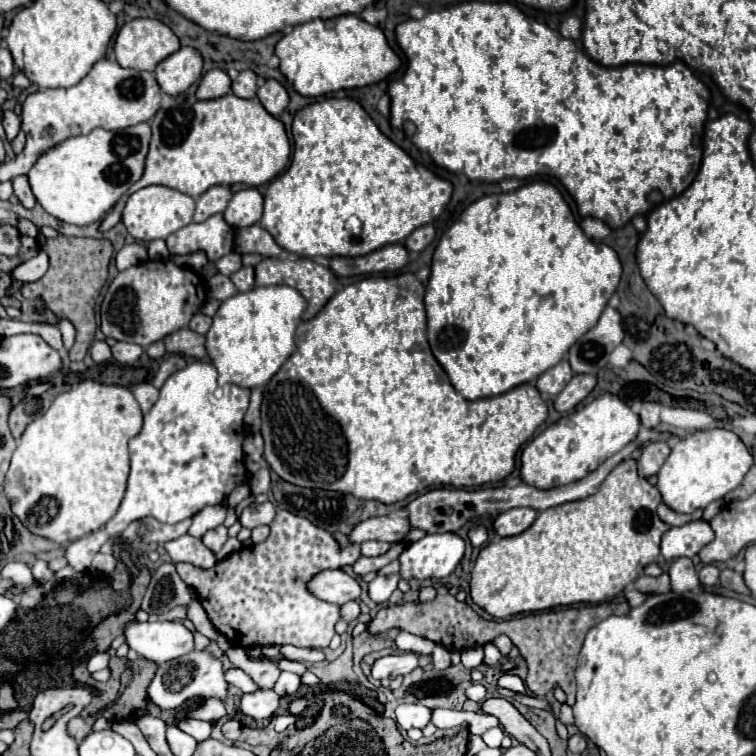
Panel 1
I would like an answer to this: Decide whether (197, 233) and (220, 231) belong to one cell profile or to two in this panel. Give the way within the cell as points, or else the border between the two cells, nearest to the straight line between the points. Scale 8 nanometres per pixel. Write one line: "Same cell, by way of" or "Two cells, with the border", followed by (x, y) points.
Same cell, by way of (208, 234)

